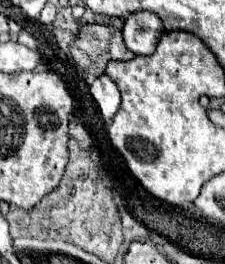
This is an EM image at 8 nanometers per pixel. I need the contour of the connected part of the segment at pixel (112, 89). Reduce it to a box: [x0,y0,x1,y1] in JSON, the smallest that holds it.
[90,74,120,122]

